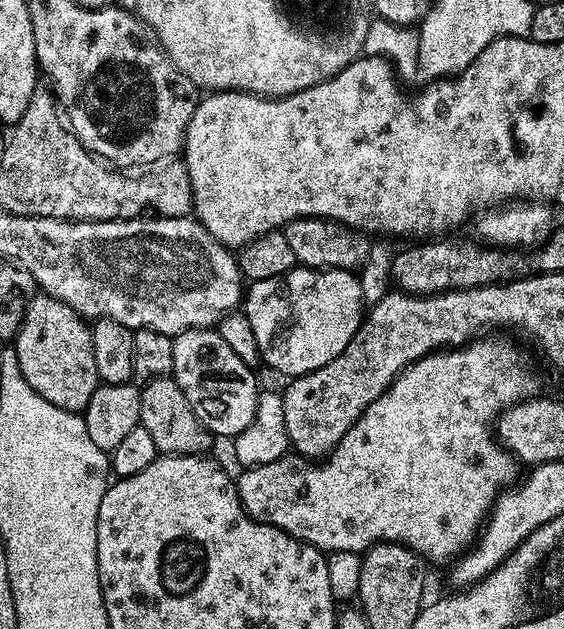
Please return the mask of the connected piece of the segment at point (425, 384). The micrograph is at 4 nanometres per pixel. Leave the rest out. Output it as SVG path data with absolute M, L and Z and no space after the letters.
M488 334L483 338L477 338L459 348L451 350L437 350L431 352L429 356L424 356L420 360L416 360L408 368L405 368L403 372L397 376L395 382L382 393L380 397L375 400L371 406L369 406L364 413L358 418L358 422L354 424L346 432L343 438L336 443L336 447L332 449L330 455L323 462L309 462L307 459L301 458L296 454L285 454L281 460L275 460L269 464L264 464L261 468L244 468L241 471L241 476L235 477L234 483L236 486L236 493L240 495L240 504L243 506L245 512L252 517L253 520L262 524L272 524L275 528L281 528L284 532L287 532L289 536L293 536L295 540L305 540L307 544L314 545L315 548L323 550L325 553L331 554L334 552L355 552L357 554L363 554L368 551L374 544L403 544L412 552L415 552L417 556L428 560L448 560L447 562L455 561L457 558L464 555L469 548L472 547L474 541L477 539L478 533L481 531L482 525L487 521L491 511L492 505L495 504L497 496L501 492L513 487L517 483L518 475L516 476L516 468L518 469L517 461L514 459L511 452L504 451L503 447L498 443L497 437L494 435L494 425L509 408L515 407L516 404L522 404L525 400L535 397L536 392L536 376L528 369L528 364L524 361L524 356L511 344L508 340L503 340L503 335L500 334Z

